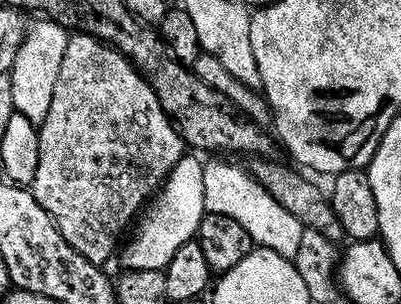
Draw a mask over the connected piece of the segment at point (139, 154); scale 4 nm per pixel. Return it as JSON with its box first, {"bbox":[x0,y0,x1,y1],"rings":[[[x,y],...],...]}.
{"bbox":[29,31,185,267],"rings":[[[78,31],[72,32],[67,38],[65,56],[61,58],[61,71],[57,71],[57,83],[53,87],[53,99],[49,103],[49,111],[45,111],[45,119],[37,128],[39,131],[39,154],[37,155],[37,175],[29,186],[31,194],[34,195],[35,202],[51,216],[59,233],[65,239],[65,243],[69,243],[69,247],[73,247],[78,253],[85,255],[85,259],[89,259],[89,263],[100,267],[106,266],[106,261],[114,253],[116,256],[117,250],[120,248],[119,236],[123,232],[125,232],[124,234],[128,232],[129,226],[136,220],[137,214],[150,202],[153,194],[173,171],[173,167],[185,156],[184,139],[179,130],[175,128],[171,118],[167,116],[167,112],[161,107],[153,87],[149,87],[147,80],[135,70],[131,60],[118,53],[107,42],[99,41],[87,33]]]}

